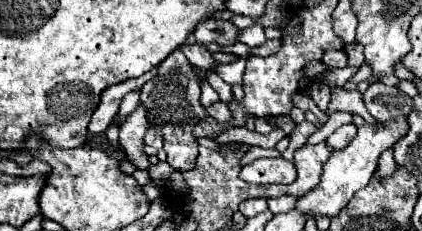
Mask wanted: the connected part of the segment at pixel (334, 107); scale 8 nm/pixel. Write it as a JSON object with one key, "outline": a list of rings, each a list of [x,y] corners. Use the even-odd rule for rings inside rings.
{"outline":[[[333,87],[333,97],[331,97],[331,103],[329,103],[325,115],[329,117],[335,111],[353,111],[355,115],[360,115],[369,124],[379,123],[367,111],[367,107],[361,101],[361,93],[359,91],[345,91],[341,87]]]}

